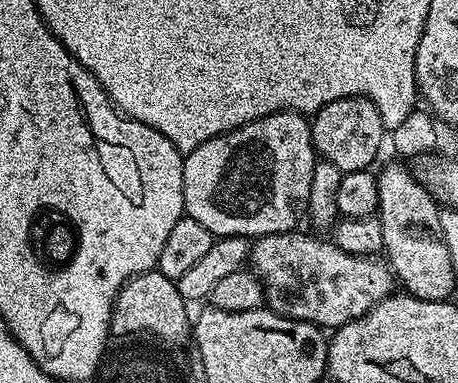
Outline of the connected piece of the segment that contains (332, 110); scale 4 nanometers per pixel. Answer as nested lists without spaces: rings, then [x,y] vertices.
[[[344,97],[327,103],[312,114],[309,130],[313,136],[313,148],[318,158],[335,162],[340,167],[342,174],[369,169],[372,161],[377,157],[377,152],[381,149],[381,144],[385,145],[387,141],[387,130],[383,119],[379,115],[375,103],[371,103],[371,99],[366,97]]]

